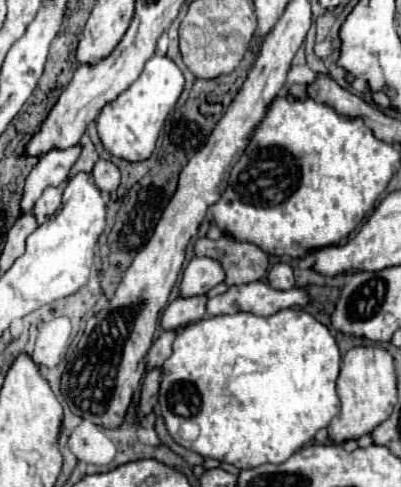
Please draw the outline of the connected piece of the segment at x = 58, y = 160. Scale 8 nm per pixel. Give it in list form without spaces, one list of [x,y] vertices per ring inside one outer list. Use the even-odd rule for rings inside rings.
[[[71,147],[65,151],[57,151],[53,149],[51,153],[47,153],[45,157],[39,159],[39,163],[33,167],[33,171],[29,173],[25,187],[23,187],[23,197],[21,197],[21,215],[33,211],[35,201],[41,197],[41,193],[47,187],[59,187],[65,185],[67,181],[67,173],[71,169],[71,165],[77,161],[81,153],[81,147]]]

